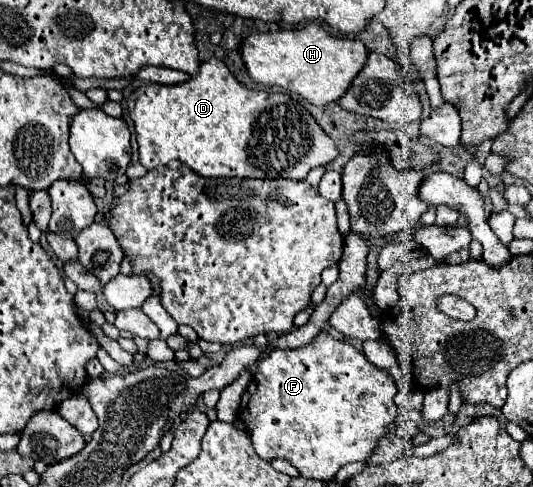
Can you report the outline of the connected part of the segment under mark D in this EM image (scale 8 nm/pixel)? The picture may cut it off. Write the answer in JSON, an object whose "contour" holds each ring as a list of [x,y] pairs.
{"contour":[[[210,58],[210,60],[202,62],[200,72],[196,76],[192,76],[188,82],[184,82],[184,84],[176,84],[176,86],[142,84],[128,98],[128,112],[130,112],[130,116],[134,120],[134,128],[136,128],[136,134],[138,134],[136,142],[138,142],[138,152],[140,152],[140,164],[146,170],[160,168],[160,166],[168,164],[170,160],[182,160],[182,164],[186,164],[192,172],[198,172],[198,176],[206,176],[206,178],[234,178],[234,176],[240,176],[240,178],[290,178],[290,180],[306,180],[306,176],[308,176],[308,172],[312,168],[326,166],[328,162],[332,162],[338,156],[338,148],[336,148],[334,140],[316,124],[312,114],[302,104],[292,100],[288,94],[272,94],[272,92],[252,90],[252,88],[244,86],[242,82],[236,80],[236,76],[230,72],[230,68],[224,62],[220,62],[218,58]]]}

